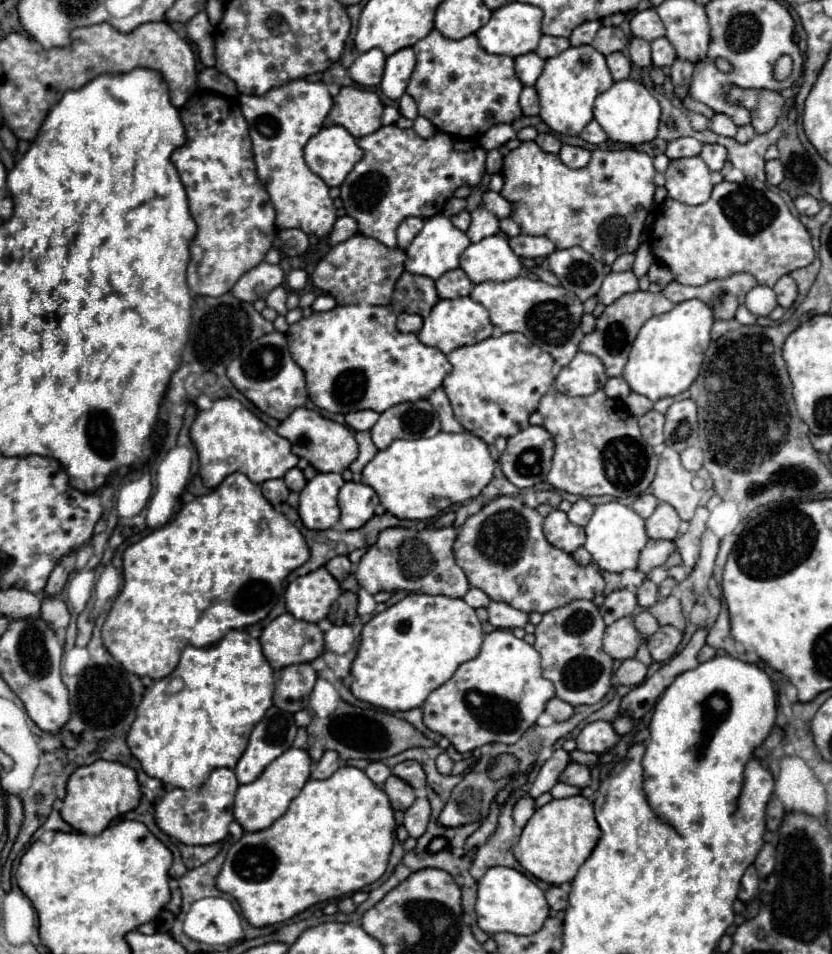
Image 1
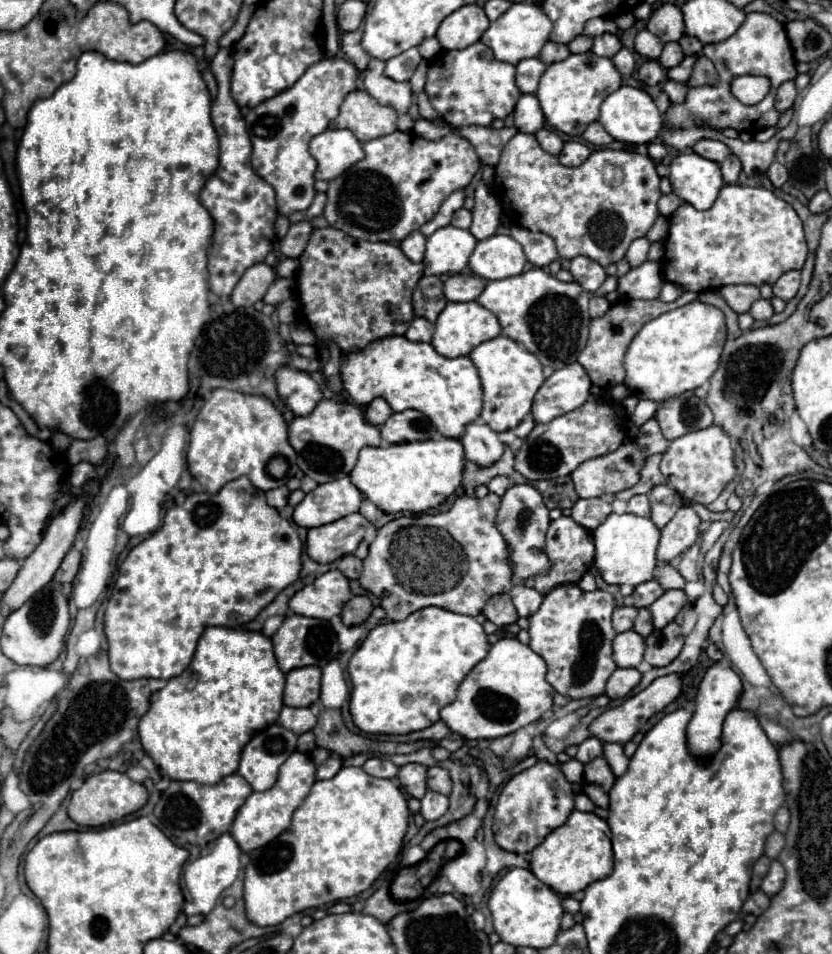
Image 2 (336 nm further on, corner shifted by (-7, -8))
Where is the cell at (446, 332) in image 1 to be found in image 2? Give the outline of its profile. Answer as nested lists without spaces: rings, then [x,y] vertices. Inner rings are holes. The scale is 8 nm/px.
[[[448,302],[436,320],[436,332],[432,338],[432,346],[436,348],[438,354],[446,358],[468,356],[478,344],[496,338],[500,332],[502,328],[498,324],[498,318],[490,310],[480,306],[478,302]]]

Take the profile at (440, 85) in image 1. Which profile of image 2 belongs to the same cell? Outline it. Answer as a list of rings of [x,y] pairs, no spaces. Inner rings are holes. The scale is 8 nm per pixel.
[[[476,42],[464,50],[448,50],[430,62],[426,94],[430,96],[436,112],[450,124],[452,128],[460,126],[490,126],[492,120],[504,120],[516,106],[522,96],[514,82],[516,68],[508,62],[500,62],[494,58],[490,48],[482,42]]]

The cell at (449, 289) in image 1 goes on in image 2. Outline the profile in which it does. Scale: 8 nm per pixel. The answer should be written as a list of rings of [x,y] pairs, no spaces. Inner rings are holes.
[[[452,274],[444,282],[444,296],[448,302],[472,302],[486,286],[486,280],[476,274]]]

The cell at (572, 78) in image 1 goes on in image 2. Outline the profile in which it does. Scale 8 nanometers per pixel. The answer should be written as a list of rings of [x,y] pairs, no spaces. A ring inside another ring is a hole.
[[[584,52],[570,54],[566,60],[550,64],[540,78],[536,98],[540,100],[544,118],[552,128],[570,136],[582,136],[586,124],[598,120],[602,100],[620,86],[622,86],[620,72],[614,68],[610,58],[594,56],[594,52]]]

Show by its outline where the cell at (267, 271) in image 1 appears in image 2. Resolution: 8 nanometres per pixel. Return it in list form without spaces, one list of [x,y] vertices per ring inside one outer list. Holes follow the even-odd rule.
[[[260,262],[256,266],[250,266],[240,282],[236,284],[230,300],[234,306],[254,306],[258,300],[264,298],[268,286],[276,280],[276,274],[274,274],[274,268],[270,268],[268,264]]]

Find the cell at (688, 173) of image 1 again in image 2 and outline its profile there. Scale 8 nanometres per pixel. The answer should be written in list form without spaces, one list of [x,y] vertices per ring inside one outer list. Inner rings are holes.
[[[682,152],[670,162],[672,192],[696,210],[708,210],[724,186],[720,166],[696,152]]]

